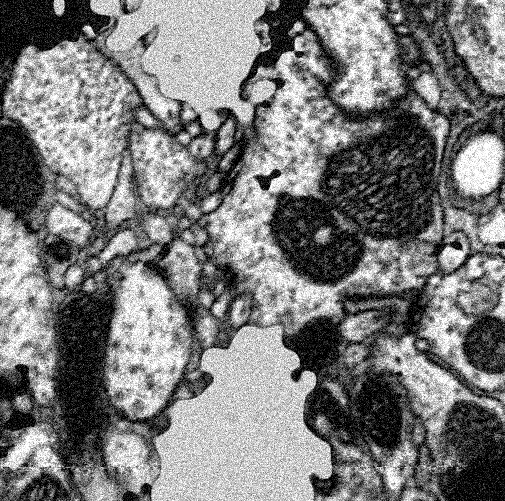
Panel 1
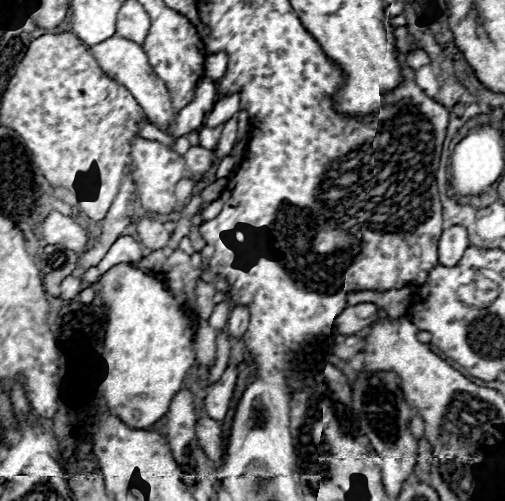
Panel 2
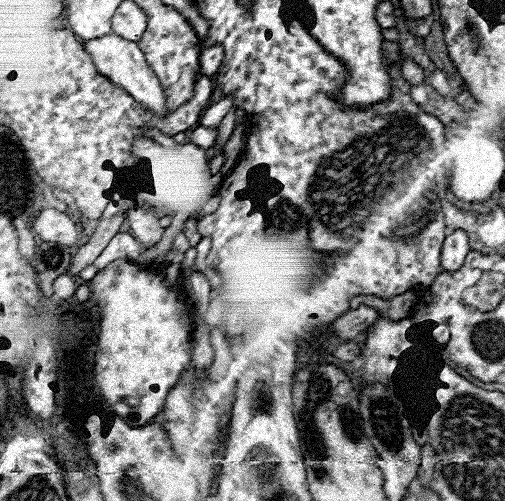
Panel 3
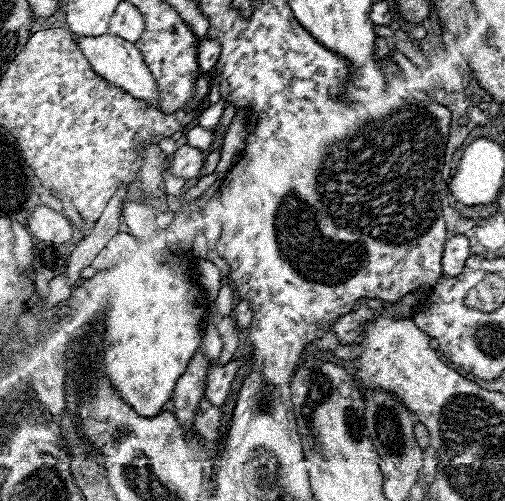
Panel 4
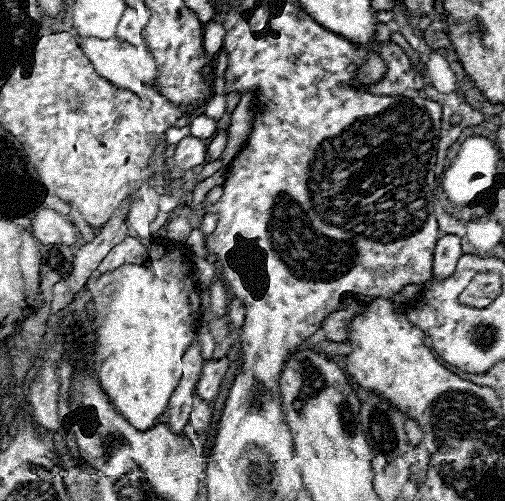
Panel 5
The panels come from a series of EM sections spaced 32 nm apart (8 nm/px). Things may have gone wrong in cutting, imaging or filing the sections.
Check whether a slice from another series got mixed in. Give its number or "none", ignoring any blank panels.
none

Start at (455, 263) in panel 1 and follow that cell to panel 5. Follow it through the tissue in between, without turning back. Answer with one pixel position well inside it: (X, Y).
(448, 251)

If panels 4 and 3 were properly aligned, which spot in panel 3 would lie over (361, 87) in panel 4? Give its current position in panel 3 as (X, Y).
(363, 88)

